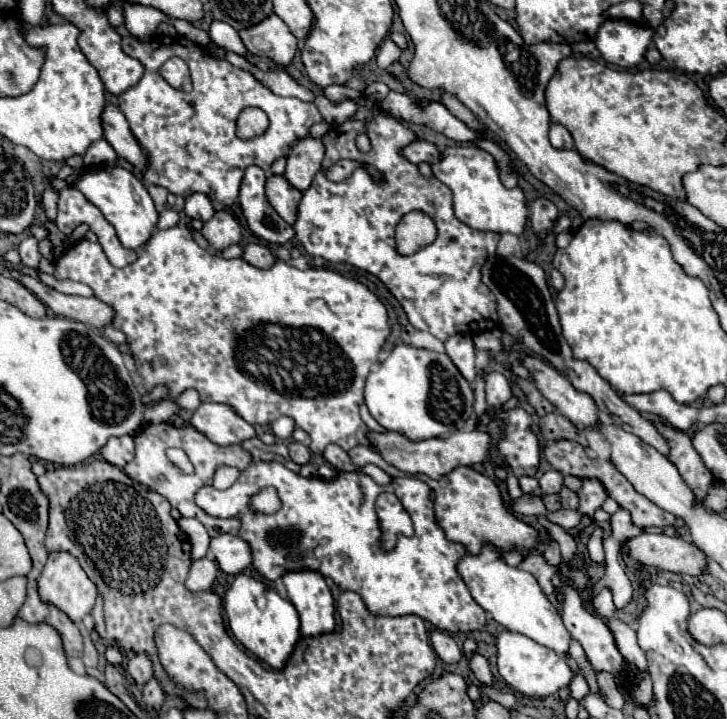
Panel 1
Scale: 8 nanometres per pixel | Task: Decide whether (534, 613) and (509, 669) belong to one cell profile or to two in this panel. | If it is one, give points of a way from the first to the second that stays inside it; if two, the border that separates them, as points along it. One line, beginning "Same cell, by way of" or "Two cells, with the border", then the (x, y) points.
Two cells, with the border (505, 630), (522, 633), (522, 635), (530, 637), (536, 643), (552, 649), (558, 657), (564, 658)

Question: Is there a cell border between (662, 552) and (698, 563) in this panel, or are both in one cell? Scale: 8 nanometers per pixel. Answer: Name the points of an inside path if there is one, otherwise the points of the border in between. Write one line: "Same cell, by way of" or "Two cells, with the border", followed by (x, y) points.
Same cell, by way of (679, 565)

